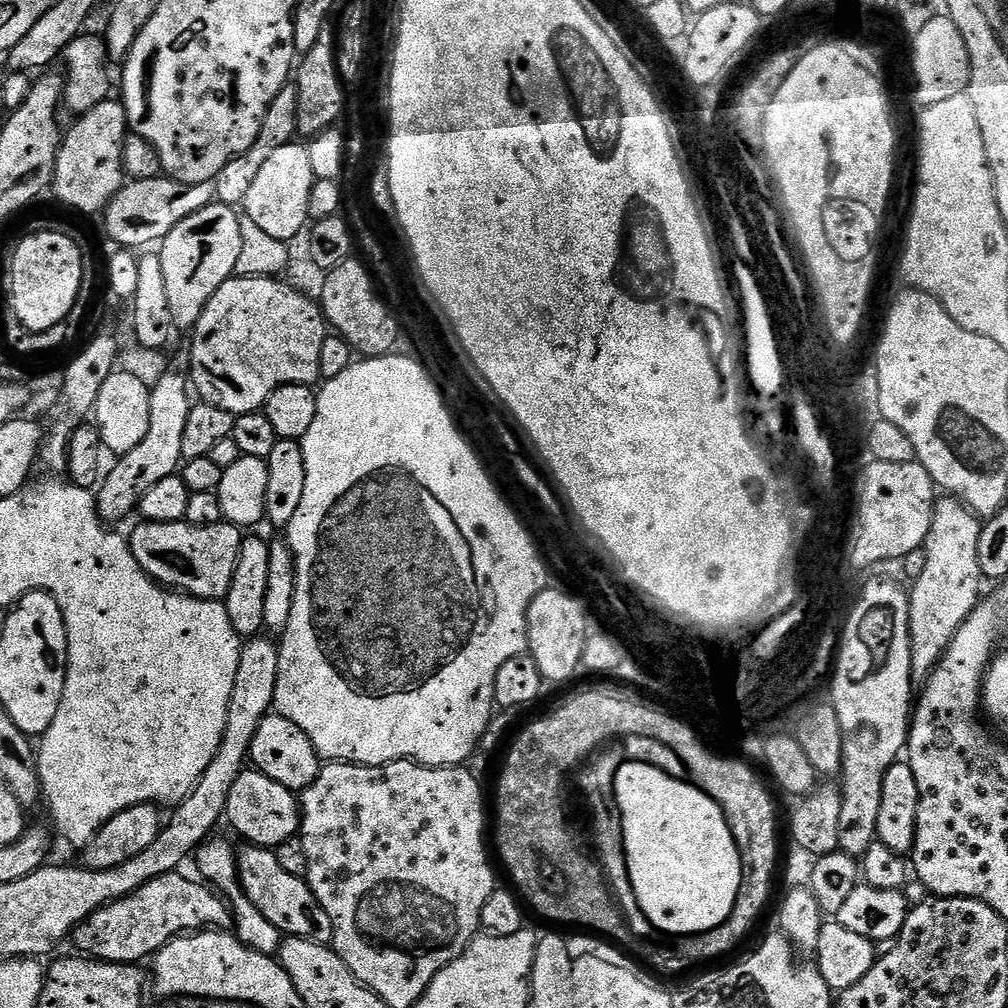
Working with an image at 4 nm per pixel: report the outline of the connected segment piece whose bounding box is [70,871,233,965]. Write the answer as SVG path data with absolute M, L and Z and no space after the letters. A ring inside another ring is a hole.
M179 871L170 874L162 874L146 886L142 886L131 896L124 896L99 908L94 914L86 917L81 924L72 930L71 943L76 943L77 953L87 954L89 957L105 961L110 964L135 964L139 965L140 960L147 961L155 957L161 948L176 939L177 936L191 934L193 932L232 932L232 905L224 897L217 894L216 889L199 879L191 880L188 876L180 876Z

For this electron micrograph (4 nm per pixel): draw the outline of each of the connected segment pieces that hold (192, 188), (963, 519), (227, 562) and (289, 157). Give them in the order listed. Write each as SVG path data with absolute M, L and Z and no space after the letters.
M161 174L145 180L128 180L102 213L104 228L110 239L124 250L137 250L147 244L159 245L190 214L198 214L216 200L216 185L207 180L201 184L178 182Z
M940 498L936 502L936 513L930 526L930 534L924 542L924 569L920 576L915 577L913 588L910 588L908 609L910 610L910 638L912 639L912 679L916 682L927 681L936 669L938 661L944 657L944 651L950 646L954 634L966 622L968 615L976 609L982 599L980 584L980 537L981 521L967 504L955 498Z
M184 520L178 522L140 522L140 525L130 535L132 553L142 566L147 576L151 576L157 584L169 589L179 590L190 596L197 596L200 600L223 601L230 590L230 582L234 578L234 566L238 562L241 529L235 524L221 522L214 526L194 526Z
M299 142L282 146L263 164L256 181L250 185L250 191L247 192L242 205L243 211L254 222L254 226L266 230L270 238L292 242L300 231L301 233L305 231L309 223L310 190L315 180L317 178L312 169L307 147Z

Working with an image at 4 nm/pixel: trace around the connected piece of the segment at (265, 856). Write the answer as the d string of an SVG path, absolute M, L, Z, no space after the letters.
M244 846L239 849L238 863L240 866L240 885L244 893L278 926L278 930L284 936L300 936L315 944L331 945L332 923L330 914L322 910L318 898L312 893L312 888L307 879L289 874L278 866L278 858L275 851L259 846Z

